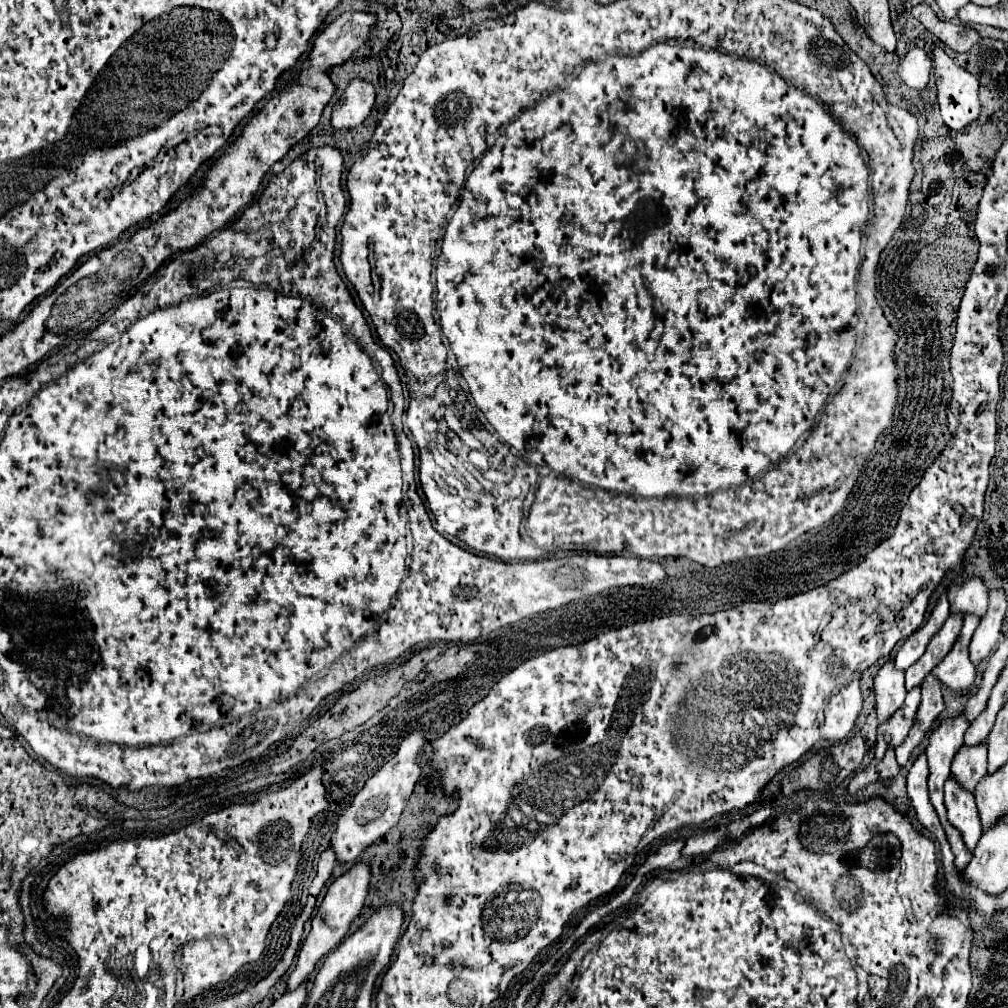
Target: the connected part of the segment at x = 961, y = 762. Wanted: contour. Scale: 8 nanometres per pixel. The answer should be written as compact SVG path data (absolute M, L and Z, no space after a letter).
M961 747L953 759L951 775L965 791L975 793L977 783L987 775L987 747Z

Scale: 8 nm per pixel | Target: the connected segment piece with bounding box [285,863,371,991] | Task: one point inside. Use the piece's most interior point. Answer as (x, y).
(346, 895)

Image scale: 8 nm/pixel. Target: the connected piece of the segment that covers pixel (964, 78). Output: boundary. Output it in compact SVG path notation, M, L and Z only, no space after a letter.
M933 49L933 63L935 63L935 79L937 79L937 105L941 111L943 121L953 131L961 131L967 125L975 123L981 115L979 103L979 79L959 67L943 49Z

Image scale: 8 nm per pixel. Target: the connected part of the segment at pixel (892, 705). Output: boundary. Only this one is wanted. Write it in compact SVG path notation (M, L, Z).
M885 663L875 677L875 695L877 695L877 719L879 723L889 721L895 711L905 703L905 683L903 671L895 671L893 663Z

